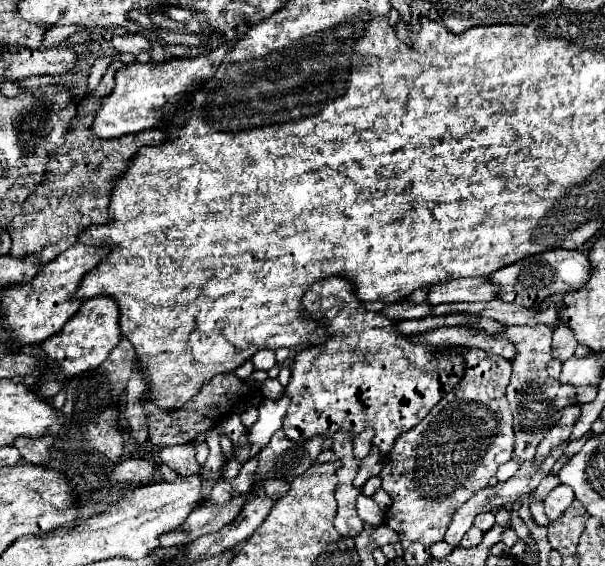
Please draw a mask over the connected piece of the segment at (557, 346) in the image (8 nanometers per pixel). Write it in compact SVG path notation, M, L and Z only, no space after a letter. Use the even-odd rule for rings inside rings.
M559 323L553 331L553 359L565 361L565 359L573 357L575 347L577 347L577 339L575 339L573 331L567 325Z

